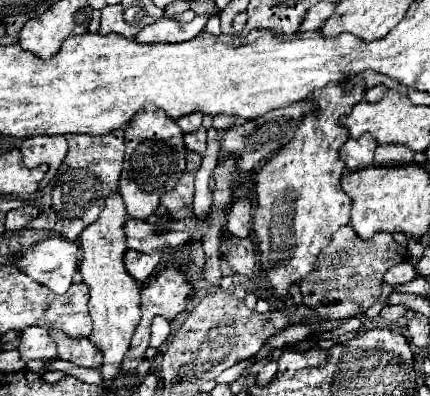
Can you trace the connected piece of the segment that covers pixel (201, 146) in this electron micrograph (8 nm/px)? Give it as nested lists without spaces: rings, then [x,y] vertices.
[[[198,128],[196,132],[192,134],[186,134],[184,136],[184,142],[186,142],[186,148],[192,150],[192,152],[198,152],[198,154],[204,154],[206,152],[206,128]]]

